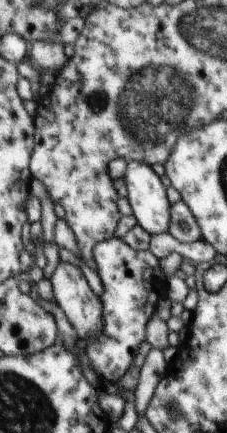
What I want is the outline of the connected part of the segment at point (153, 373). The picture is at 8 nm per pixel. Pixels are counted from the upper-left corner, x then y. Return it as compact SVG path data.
M151 347L140 367L139 377L134 388L134 405L137 416L142 416L151 399L155 387L164 376L168 362L163 358L163 349Z

